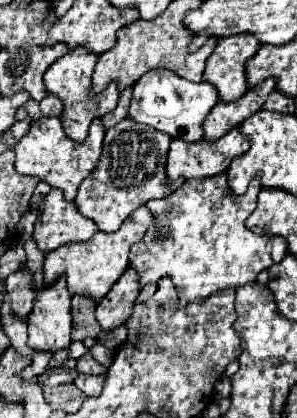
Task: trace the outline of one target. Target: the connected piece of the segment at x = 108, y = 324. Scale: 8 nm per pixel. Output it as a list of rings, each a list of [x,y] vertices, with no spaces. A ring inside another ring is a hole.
[[[127,267],[123,277],[117,279],[115,285],[109,289],[109,293],[97,303],[95,315],[103,331],[115,329],[125,323],[125,317],[129,317],[137,293],[139,293],[137,271]]]

